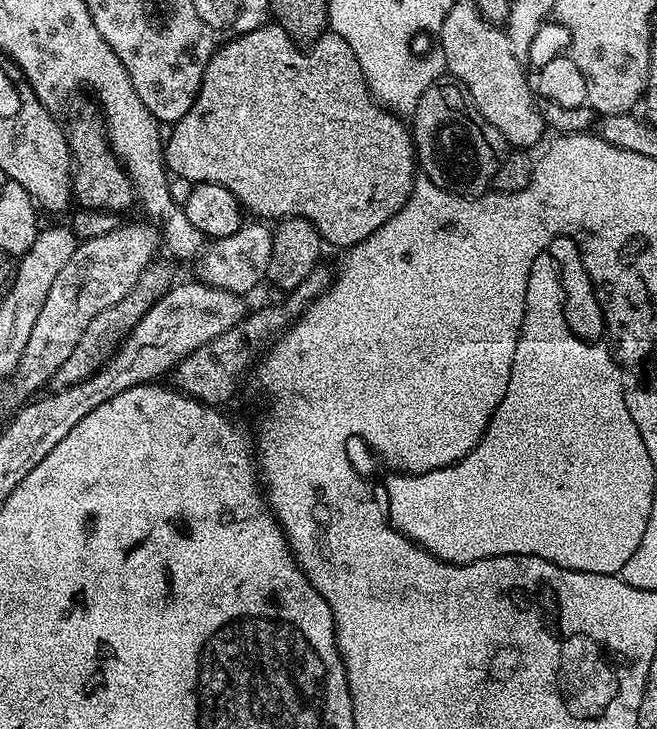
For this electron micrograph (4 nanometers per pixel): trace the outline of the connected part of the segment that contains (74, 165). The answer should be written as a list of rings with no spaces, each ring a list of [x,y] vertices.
[[[88,112],[72,125],[67,125],[66,137],[70,157],[70,192],[81,209],[97,214],[121,214],[134,204],[132,180],[113,154],[103,119],[97,113],[95,116]]]

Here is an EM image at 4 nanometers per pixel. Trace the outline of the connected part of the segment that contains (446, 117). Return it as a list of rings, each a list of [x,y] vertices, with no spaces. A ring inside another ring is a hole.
[[[433,82],[422,94],[422,98],[418,98],[416,111],[410,117],[416,159],[423,175],[434,182],[434,186],[447,188],[458,196],[476,198],[489,191],[494,174],[498,174],[498,166],[506,155],[506,145],[502,134],[498,134],[498,130],[494,130],[494,126],[490,126],[490,122],[486,122],[486,118],[482,118],[480,111],[472,105],[468,93],[455,82],[444,83]]]

